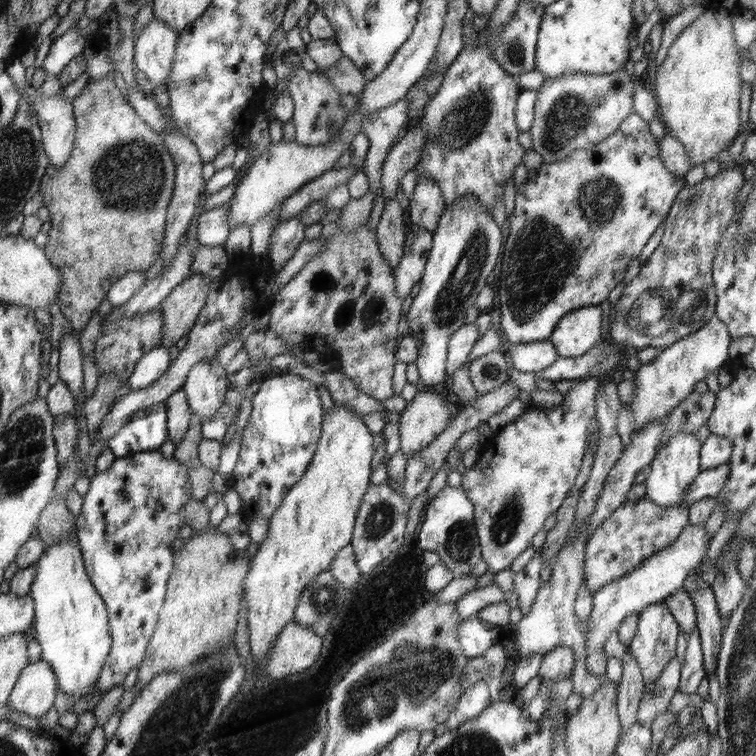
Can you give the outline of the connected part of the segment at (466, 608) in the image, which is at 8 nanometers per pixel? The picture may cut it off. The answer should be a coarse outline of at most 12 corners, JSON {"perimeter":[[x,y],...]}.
{"perimeter":[[496,584],[472,589],[456,601],[462,621],[508,597]]}

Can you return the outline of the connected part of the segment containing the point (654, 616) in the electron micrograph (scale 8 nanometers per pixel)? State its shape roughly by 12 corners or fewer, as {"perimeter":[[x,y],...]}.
{"perimeter":[[664,601],[638,613],[627,648],[654,693],[672,652],[672,612]]}

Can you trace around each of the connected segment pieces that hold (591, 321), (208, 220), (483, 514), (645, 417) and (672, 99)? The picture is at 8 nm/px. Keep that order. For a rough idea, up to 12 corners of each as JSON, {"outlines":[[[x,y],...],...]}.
{"outlines":[[[586,306],[561,318],[549,341],[578,357],[602,338],[602,310]],[[228,204],[200,213],[196,239],[224,246]],[[601,379],[493,432],[463,475],[481,554],[509,568],[564,504]],[[714,318],[635,372],[632,435],[728,358]],[[706,8],[658,66],[654,96],[690,164],[740,132],[729,9]]]}

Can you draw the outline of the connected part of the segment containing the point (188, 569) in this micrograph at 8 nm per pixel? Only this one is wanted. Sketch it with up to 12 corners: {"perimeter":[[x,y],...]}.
{"perimeter":[[184,540],[137,693],[236,634],[250,555]]}

